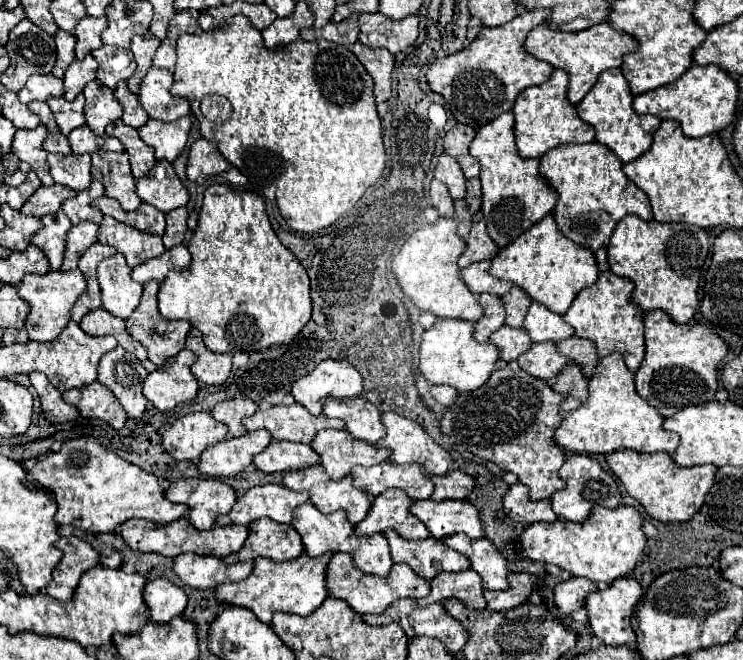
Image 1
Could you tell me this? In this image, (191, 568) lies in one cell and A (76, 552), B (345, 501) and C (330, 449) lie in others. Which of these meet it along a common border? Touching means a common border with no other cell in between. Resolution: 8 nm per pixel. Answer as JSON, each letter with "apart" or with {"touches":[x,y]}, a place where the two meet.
{"A":"apart","B":"apart","C":"apart"}

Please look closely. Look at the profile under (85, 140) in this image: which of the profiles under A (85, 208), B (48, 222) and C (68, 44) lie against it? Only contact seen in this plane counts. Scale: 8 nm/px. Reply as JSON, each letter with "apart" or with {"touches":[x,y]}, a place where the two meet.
{"A":"apart","B":"apart","C":"apart"}

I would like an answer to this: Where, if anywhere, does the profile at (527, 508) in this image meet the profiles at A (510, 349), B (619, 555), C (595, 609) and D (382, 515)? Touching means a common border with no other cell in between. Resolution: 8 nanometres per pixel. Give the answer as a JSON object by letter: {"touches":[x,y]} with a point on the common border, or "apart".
{"A":"apart","B":{"touches":[542,521]},"C":"apart","D":"apart"}

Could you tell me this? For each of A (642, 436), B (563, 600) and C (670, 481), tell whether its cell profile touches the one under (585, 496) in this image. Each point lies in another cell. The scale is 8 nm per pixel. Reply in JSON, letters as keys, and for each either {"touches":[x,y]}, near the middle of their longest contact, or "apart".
{"A":{"touches":[583,453]},"B":"apart","C":{"touches":[614,477]}}

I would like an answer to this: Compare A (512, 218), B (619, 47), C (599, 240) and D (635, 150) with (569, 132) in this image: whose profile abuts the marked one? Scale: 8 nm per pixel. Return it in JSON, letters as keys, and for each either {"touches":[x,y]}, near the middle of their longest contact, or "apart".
{"A":{"touches":[515,143]},"B":{"touches":[567,85]},"C":{"touches":[566,144]},"D":{"touches":[585,122]}}

